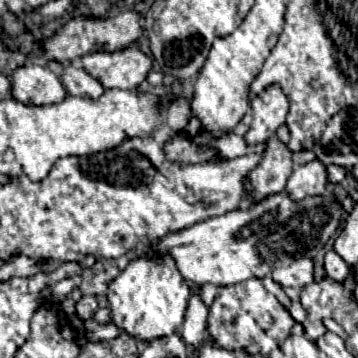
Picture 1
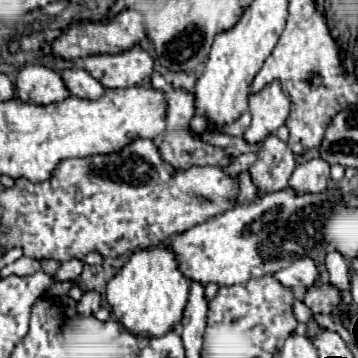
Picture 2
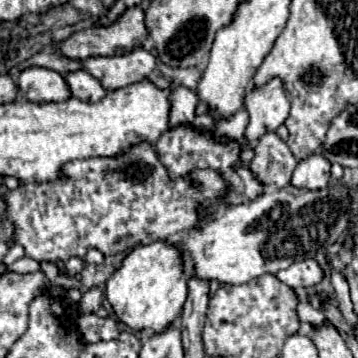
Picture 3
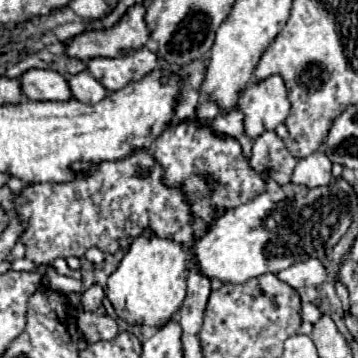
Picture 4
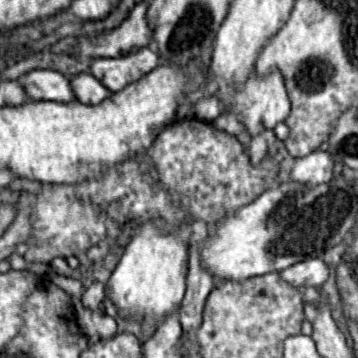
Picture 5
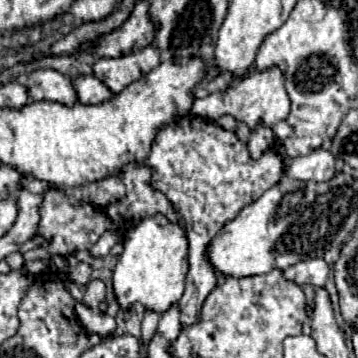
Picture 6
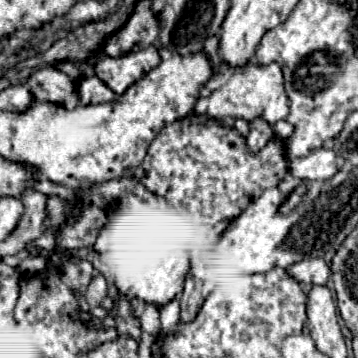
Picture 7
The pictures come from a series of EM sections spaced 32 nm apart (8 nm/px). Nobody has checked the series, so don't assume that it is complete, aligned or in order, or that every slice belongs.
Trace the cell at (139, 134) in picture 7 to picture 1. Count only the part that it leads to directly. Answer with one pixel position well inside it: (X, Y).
(37, 135)

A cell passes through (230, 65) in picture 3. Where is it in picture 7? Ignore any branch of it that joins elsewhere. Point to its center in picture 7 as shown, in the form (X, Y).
(260, 4)

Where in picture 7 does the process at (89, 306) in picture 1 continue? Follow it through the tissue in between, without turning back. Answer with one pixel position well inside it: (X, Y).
(97, 291)

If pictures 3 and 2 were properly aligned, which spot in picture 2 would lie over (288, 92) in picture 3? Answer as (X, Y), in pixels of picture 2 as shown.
(288, 92)

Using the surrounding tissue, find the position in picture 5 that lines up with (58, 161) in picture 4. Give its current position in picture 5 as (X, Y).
(58, 161)

